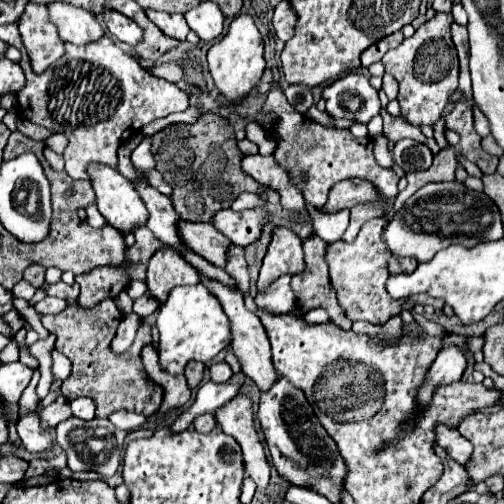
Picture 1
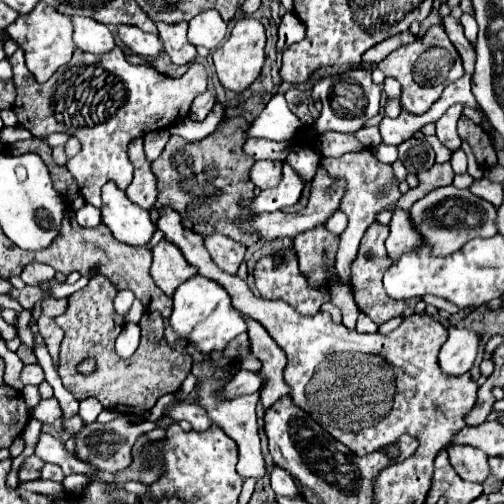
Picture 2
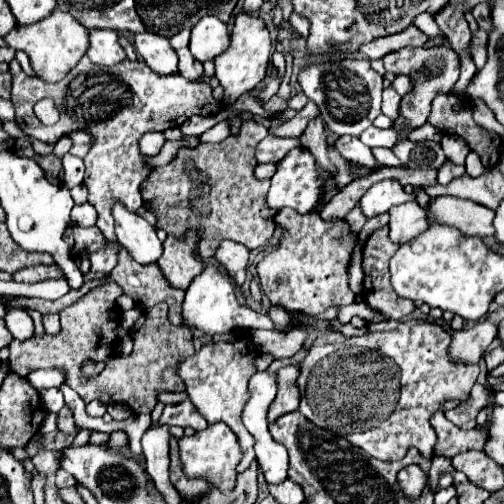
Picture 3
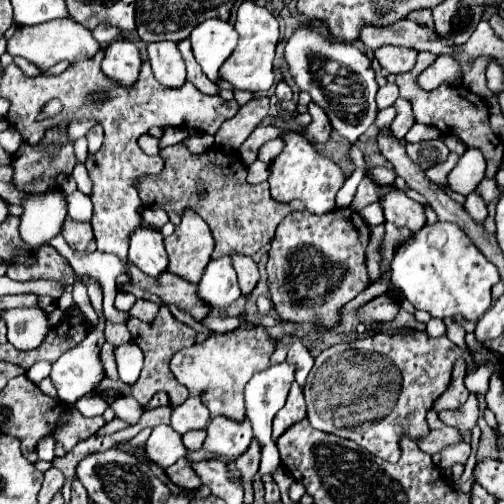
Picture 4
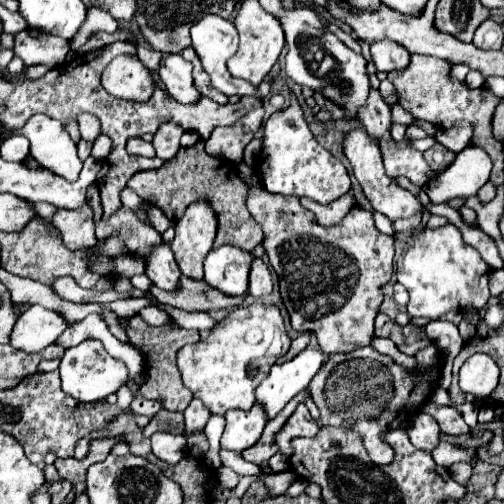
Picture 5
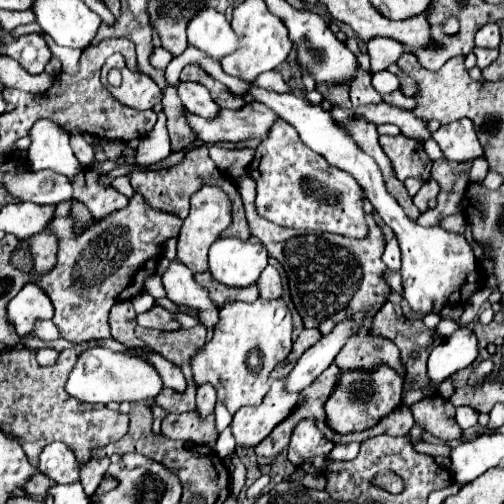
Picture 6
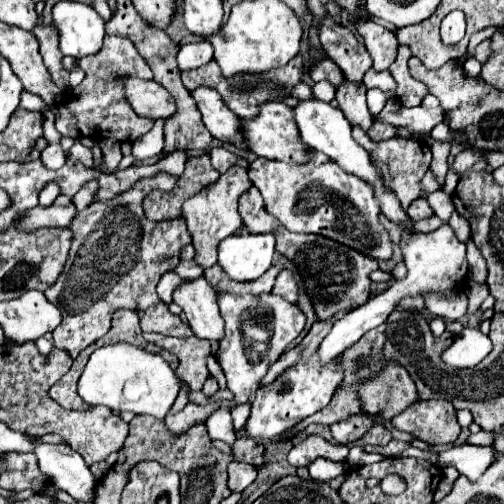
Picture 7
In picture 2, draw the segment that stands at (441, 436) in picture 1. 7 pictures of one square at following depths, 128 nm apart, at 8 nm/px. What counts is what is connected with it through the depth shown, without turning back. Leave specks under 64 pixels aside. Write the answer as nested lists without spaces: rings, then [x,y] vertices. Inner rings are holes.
[[[452,444],[446,448],[450,454],[450,464],[454,470],[464,478],[472,482],[484,482],[488,476],[488,458],[484,452],[472,446],[464,444]]]

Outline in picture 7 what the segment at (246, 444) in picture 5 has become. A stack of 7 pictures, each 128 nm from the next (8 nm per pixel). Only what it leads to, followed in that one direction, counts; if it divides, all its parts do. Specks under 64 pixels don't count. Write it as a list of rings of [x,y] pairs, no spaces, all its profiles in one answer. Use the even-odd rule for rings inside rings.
[[[312,356],[310,360],[294,364],[284,374],[280,374],[272,384],[262,386],[256,392],[256,396],[252,400],[250,416],[242,428],[244,436],[254,438],[258,442],[272,440],[272,438],[280,436],[282,432],[286,432],[290,426],[298,424],[306,416],[326,408],[334,394],[334,388],[340,384],[340,380],[342,380],[342,372],[338,370],[336,360],[326,366],[318,366],[316,356]]]

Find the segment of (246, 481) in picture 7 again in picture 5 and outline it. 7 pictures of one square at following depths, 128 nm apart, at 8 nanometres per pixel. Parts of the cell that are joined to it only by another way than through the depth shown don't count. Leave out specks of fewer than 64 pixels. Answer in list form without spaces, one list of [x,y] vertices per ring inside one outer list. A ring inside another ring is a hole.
[[[162,408],[156,416],[152,416],[152,420],[148,422],[148,426],[142,428],[142,434],[146,438],[150,438],[154,432],[172,432],[172,434],[184,434],[184,416],[182,412],[170,412],[166,408]]]

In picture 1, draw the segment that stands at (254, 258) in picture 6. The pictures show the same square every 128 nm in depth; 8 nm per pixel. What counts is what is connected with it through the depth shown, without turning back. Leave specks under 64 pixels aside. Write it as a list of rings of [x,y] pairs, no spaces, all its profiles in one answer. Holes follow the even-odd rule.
[[[204,284],[172,288],[168,300],[158,308],[156,328],[160,332],[158,362],[168,374],[184,374],[186,364],[192,360],[206,364],[230,344],[228,318]]]

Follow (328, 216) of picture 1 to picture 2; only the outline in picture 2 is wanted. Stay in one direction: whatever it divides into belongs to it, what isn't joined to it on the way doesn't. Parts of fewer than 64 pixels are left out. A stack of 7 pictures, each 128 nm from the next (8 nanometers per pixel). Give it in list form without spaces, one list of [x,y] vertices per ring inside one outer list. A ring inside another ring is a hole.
[[[338,210],[336,214],[332,214],[330,220],[326,222],[326,228],[328,228],[328,232],[340,236],[344,232],[344,228],[346,228],[346,216],[344,216],[344,212]]]

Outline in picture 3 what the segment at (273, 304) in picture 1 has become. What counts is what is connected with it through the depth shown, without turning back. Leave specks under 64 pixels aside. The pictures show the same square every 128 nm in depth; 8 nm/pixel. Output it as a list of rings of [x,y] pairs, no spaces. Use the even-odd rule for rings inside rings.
[[[292,208],[280,210],[274,220],[286,232],[280,246],[266,254],[256,266],[260,288],[270,302],[290,312],[306,314],[320,314],[330,306],[352,304],[354,292],[348,288],[348,262],[354,242],[348,224],[344,220],[324,222],[318,214],[298,214]]]

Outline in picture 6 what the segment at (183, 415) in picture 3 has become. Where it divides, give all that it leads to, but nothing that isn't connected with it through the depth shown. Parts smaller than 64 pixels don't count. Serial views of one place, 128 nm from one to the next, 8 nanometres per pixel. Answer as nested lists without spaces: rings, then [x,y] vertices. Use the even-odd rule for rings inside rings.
[[[204,384],[204,386],[198,386],[198,394],[196,394],[196,412],[200,418],[204,416],[210,416],[212,410],[214,410],[214,404],[216,404],[216,392],[210,384]]]

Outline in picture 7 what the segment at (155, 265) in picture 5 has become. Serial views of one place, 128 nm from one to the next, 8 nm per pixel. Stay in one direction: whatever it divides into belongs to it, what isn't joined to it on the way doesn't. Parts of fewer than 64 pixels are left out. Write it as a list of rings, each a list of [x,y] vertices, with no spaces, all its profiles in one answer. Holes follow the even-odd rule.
[[[204,278],[182,282],[172,292],[174,302],[184,310],[192,332],[198,338],[220,340],[224,334],[224,320],[216,304],[216,292]]]

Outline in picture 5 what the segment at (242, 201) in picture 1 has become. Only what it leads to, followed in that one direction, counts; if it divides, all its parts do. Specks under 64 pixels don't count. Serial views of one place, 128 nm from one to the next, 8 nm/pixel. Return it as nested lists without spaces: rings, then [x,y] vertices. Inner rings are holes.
[[[294,94],[288,108],[276,110],[266,120],[264,146],[256,164],[268,192],[278,192],[284,196],[308,196],[318,204],[330,204],[350,190],[350,178],[344,164],[316,142]]]

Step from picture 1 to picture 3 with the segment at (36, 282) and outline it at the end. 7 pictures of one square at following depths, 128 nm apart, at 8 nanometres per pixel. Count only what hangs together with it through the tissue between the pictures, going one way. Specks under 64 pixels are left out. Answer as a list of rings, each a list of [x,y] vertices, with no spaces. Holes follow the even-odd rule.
[[[52,264],[52,266],[32,266],[32,268],[22,268],[14,274],[16,282],[40,282],[48,278],[60,278],[62,270]]]

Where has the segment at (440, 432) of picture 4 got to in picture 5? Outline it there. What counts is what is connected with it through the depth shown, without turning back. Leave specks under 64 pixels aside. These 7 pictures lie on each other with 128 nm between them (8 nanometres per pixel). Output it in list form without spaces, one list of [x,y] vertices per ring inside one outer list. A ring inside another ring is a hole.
[[[418,412],[412,426],[408,428],[408,436],[416,448],[424,452],[432,452],[440,442],[440,428],[432,416]]]

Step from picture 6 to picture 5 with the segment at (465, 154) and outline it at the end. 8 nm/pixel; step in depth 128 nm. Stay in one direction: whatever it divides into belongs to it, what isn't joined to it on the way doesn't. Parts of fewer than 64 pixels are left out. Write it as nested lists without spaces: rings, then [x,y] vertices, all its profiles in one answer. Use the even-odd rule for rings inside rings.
[[[462,122],[460,126],[448,128],[448,130],[438,130],[436,140],[444,146],[448,146],[454,154],[462,152],[466,146],[470,146],[470,136],[472,136],[472,126],[468,122]]]

